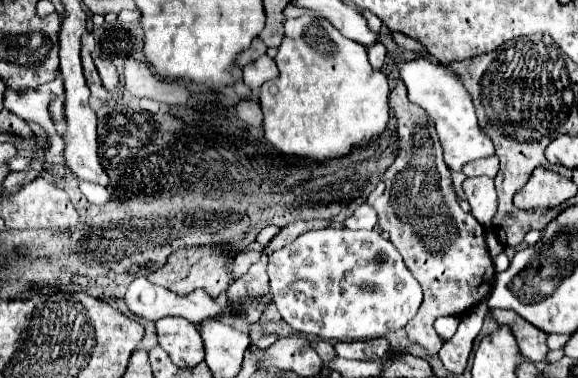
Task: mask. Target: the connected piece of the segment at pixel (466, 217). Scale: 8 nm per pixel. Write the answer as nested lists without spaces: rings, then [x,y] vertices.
[[[397,81],[395,89],[391,91],[389,105],[393,109],[393,115],[397,117],[397,137],[399,137],[399,155],[393,161],[393,165],[387,169],[383,175],[383,181],[377,185],[377,189],[367,197],[367,203],[377,211],[379,225],[383,231],[389,233],[389,241],[399,249],[403,255],[403,261],[407,269],[417,277],[417,281],[423,287],[425,299],[417,311],[417,315],[405,325],[407,337],[415,343],[421,345],[427,355],[437,355],[441,349],[441,341],[437,341],[437,333],[433,329],[433,321],[439,315],[463,315],[477,303],[485,301],[485,297],[493,289],[493,277],[495,277],[495,267],[491,261],[491,255],[485,245],[485,231],[483,227],[475,221],[471,213],[465,213],[459,203],[457,195],[451,183],[451,171],[443,161],[443,151],[439,145],[439,137],[435,133],[433,121],[429,115],[409,103],[407,99],[407,89],[403,87],[403,81]]]

